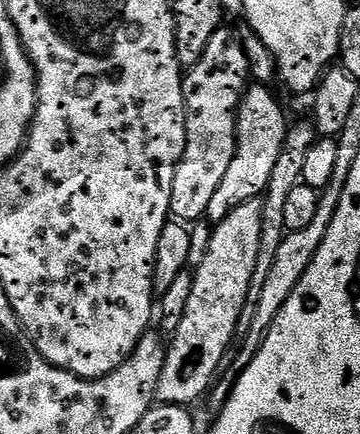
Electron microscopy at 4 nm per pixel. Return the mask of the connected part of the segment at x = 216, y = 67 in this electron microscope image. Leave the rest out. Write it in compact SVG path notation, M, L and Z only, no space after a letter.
M219 28L208 40L204 56L185 71L182 80L184 108L186 109L186 147L172 180L170 213L183 224L193 224L206 218L206 209L212 201L220 180L232 164L236 152L234 121L238 115L238 101L251 81L250 61L243 56L242 47L233 29Z

